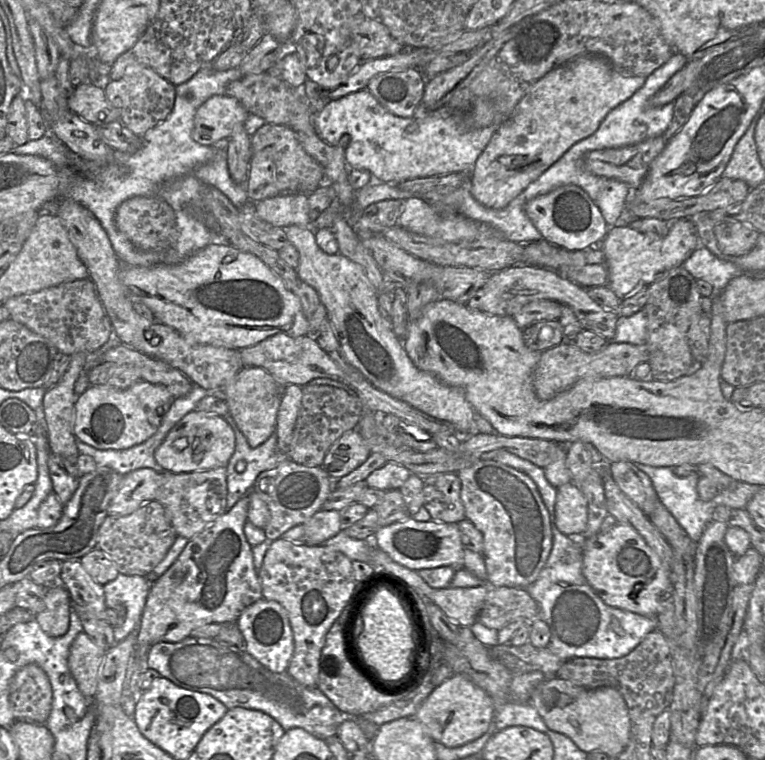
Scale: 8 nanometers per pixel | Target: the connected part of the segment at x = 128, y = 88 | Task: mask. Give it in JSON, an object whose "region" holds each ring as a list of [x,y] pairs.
{"region":[[[149,67],[125,75],[119,80],[110,80],[105,85],[104,92],[112,105],[120,110],[120,122],[138,136],[164,121],[175,102],[175,85]]]}

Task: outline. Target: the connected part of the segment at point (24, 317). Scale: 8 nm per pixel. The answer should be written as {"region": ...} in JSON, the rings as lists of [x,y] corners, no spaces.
{"region":[[[90,278],[14,296],[5,300],[2,305],[9,311],[10,319],[48,339],[58,352],[69,356],[75,353],[92,353],[114,335],[110,320]]]}

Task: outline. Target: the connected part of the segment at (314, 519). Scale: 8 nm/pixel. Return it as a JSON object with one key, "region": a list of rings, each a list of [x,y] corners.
{"region":[[[321,509],[301,525],[304,525],[305,543],[322,545],[341,530],[340,512]]]}

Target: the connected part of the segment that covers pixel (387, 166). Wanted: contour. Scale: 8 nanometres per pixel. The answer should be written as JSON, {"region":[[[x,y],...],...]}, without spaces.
{"region":[[[366,88],[328,102],[322,110],[314,113],[314,126],[319,136],[333,146],[337,146],[344,135],[349,135],[350,142],[345,147],[345,157],[350,169],[368,170],[373,180],[389,184],[471,170],[499,127],[499,125],[491,125],[484,128],[471,128],[446,106],[428,109],[420,104],[412,116],[400,117],[386,110]]]}

